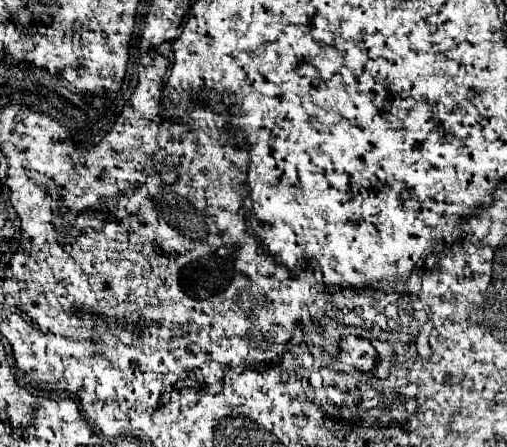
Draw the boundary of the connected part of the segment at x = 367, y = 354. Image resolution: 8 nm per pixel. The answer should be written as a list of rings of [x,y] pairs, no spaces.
[[[345,335],[339,341],[341,345],[341,361],[347,363],[349,367],[357,371],[373,371],[379,363],[377,351],[371,345],[369,339],[365,337],[355,337],[355,335]]]

